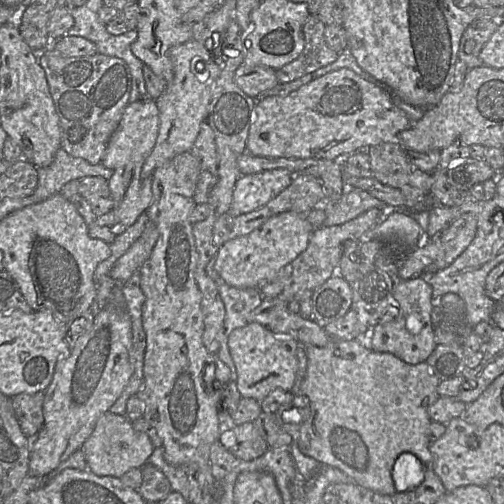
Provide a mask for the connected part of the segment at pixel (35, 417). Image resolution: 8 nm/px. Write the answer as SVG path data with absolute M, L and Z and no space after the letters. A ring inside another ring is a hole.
M44 391L20 393L10 398L13 413L22 433L35 437L43 424Z

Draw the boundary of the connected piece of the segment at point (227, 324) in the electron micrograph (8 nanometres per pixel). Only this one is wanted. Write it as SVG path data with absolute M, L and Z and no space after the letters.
M216 256L206 266L206 272L217 284L217 289L225 306L225 318L223 325L217 333L216 340L219 343L218 358L230 369L230 384L236 381L236 369L228 349L228 337L231 332L245 327L248 315L262 302L263 296L257 288L237 288L228 285L216 272Z

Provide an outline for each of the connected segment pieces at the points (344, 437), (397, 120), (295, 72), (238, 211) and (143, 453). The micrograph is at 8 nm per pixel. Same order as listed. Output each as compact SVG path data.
M333 339L324 347L307 345L305 346L305 352L307 355L307 370L299 392L296 394L305 396L308 399L308 417L302 423L297 439L298 448L303 454L314 458L320 462L321 465L330 465L340 469L347 474L354 483L362 487L389 496L396 493L392 477L392 468L395 460L401 453L412 453L421 461L424 468L432 467L432 453L429 449L431 443L429 435L431 419L428 414L428 409L440 397L437 392L440 380L433 374L426 361L417 364L408 364L391 353L377 352L366 348L356 339Z
M341 68L287 96L257 100L246 151L261 157L342 161L372 146L395 142L397 134L410 127L410 119L393 102L389 89L361 78L351 69Z
M310 15L303 26L305 46L300 56L276 71L280 84L292 82L335 62L339 56L326 43L325 24L318 15Z
M271 169L239 176L227 213L239 216L262 208L286 189L293 177L286 169Z
M109 410L99 417L93 431L81 447L88 470L98 476L117 478L132 468L142 468L154 449L150 437L144 432L136 431L125 414L114 414Z

